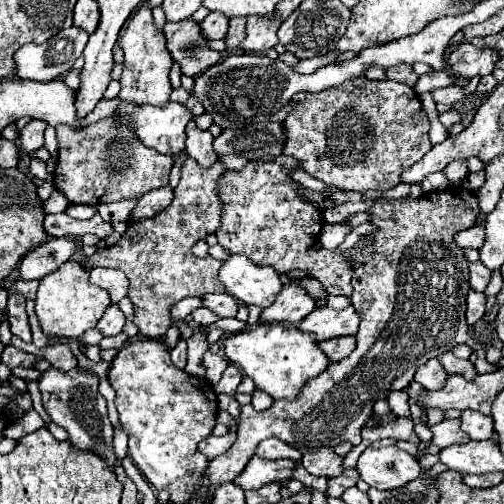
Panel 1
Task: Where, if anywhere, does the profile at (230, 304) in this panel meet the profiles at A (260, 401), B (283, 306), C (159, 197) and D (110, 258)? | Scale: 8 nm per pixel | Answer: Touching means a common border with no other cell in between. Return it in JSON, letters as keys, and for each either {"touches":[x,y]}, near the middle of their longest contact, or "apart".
{"A":"apart","B":"apart","C":"apart","D":{"touches":[212,292]}}

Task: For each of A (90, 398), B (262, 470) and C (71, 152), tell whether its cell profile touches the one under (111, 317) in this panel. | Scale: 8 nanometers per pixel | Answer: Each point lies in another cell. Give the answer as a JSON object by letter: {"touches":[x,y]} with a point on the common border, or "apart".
{"A":"apart","B":"apart","C":"apart"}

